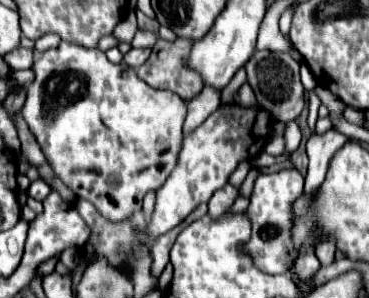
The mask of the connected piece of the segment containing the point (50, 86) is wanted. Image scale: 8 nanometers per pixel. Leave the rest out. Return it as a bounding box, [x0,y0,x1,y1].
[23,41,187,221]

